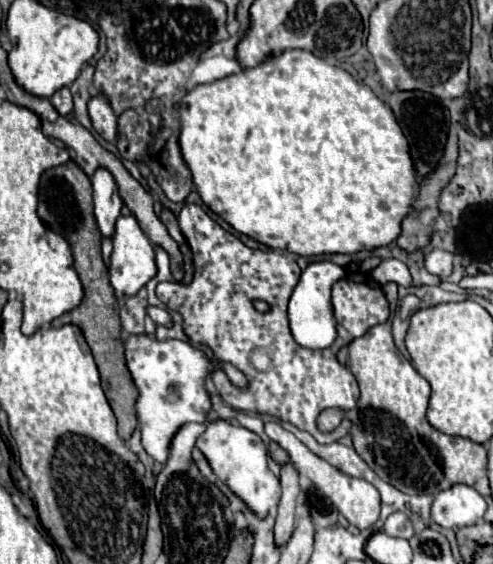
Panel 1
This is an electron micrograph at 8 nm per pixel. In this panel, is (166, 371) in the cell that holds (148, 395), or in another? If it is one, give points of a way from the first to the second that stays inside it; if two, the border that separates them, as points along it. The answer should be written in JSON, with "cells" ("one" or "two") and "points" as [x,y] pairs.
{"cells":"one","points":[[162,383]]}

